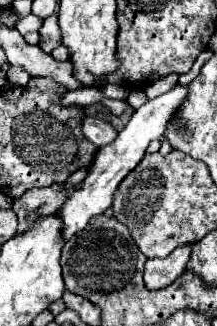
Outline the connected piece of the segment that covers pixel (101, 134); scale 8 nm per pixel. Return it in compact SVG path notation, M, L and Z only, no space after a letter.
M85 117L85 121L83 121L83 135L93 145L103 147L103 145L109 145L111 141L115 141L117 131L107 121L101 121L101 119L95 119L95 117Z

